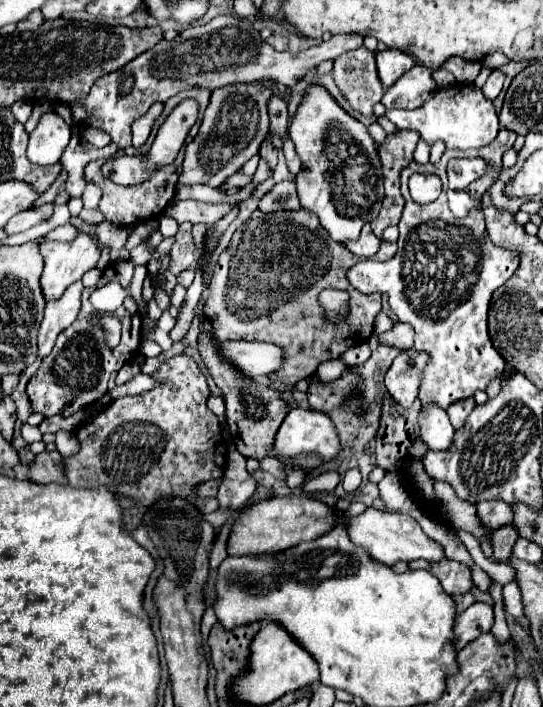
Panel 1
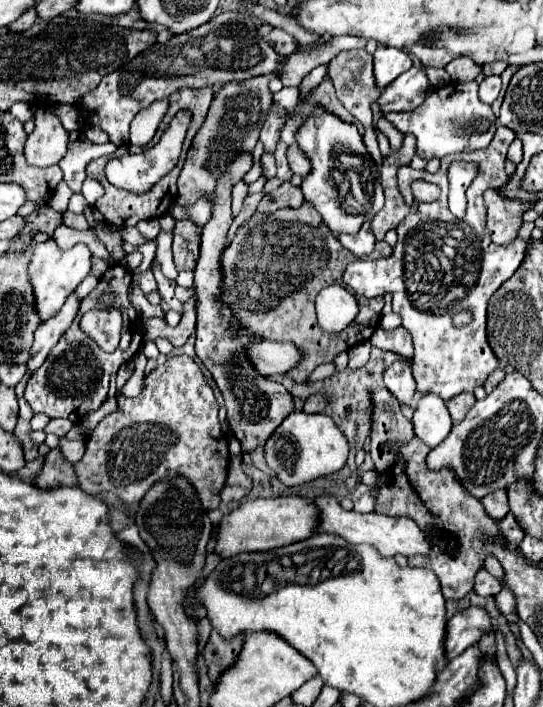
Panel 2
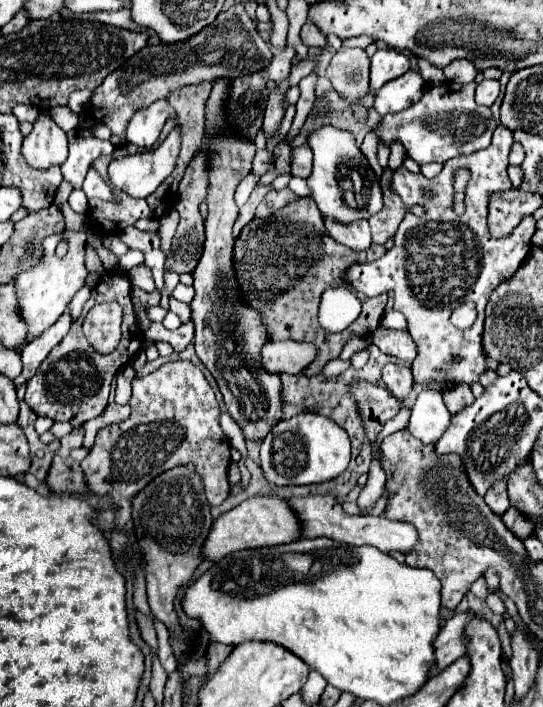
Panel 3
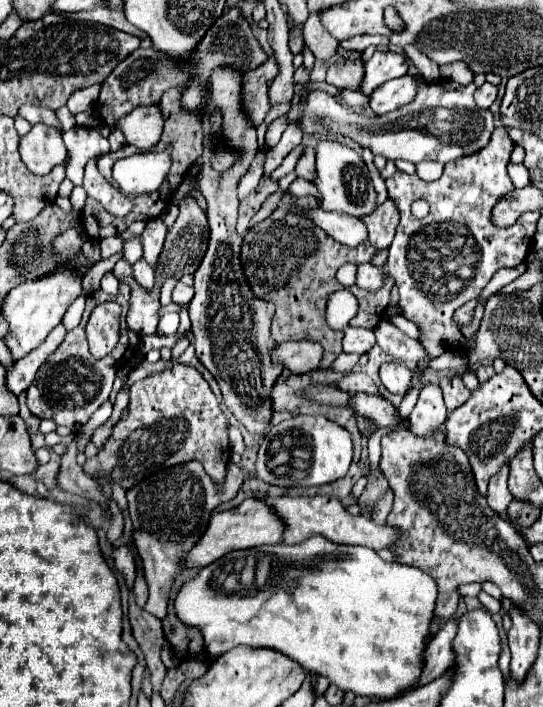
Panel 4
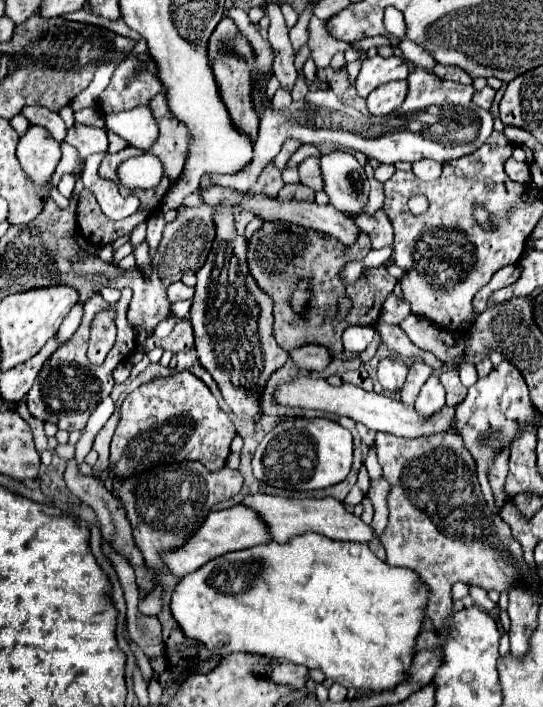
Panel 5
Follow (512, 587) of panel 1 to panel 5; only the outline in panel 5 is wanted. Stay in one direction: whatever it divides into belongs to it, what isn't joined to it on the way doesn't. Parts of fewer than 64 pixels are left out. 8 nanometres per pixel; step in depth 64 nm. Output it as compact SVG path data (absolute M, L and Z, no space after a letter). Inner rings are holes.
M472 586L470 588L470 596L472 596L472 600L474 600L474 604L478 604L482 610L486 610L486 612L492 612L498 604L496 602L492 602L490 598L488 598L488 594L486 594L486 590L482 590L482 588L476 588L476 586Z

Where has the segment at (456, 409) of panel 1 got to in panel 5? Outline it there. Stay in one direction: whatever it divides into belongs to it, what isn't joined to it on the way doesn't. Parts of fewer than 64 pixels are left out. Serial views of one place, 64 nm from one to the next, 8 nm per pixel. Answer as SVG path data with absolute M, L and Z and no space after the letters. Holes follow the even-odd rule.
M444 370L440 374L440 382L446 390L446 406L458 406L464 400L466 392L468 392L460 382L458 372L456 370Z

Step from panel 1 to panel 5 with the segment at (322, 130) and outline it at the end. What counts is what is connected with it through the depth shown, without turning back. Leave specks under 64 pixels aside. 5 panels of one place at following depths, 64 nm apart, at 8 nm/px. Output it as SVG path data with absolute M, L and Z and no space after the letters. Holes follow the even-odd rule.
M332 150L320 156L324 192L340 212L360 214L368 204L370 182L354 154Z

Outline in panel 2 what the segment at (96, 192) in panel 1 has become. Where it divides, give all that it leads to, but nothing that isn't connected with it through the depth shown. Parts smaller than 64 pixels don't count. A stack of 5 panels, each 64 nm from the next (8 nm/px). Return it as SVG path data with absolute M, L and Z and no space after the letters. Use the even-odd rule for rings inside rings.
M88 178L88 180L84 182L84 186L82 186L82 194L84 194L84 198L86 198L88 206L94 206L94 204L96 204L96 200L104 194L104 188L100 186L100 182L96 182L96 180Z

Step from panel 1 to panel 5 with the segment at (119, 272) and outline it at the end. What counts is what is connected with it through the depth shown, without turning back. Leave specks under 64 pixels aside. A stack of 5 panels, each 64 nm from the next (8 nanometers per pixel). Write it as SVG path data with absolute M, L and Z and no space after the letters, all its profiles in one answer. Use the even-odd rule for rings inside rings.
M124 288L120 300L116 302L116 326L118 326L118 336L116 336L116 344L112 348L112 358L106 358L100 366L88 362L86 358L86 350L88 350L88 330L90 330L90 322L94 318L94 314L102 308L106 308L108 304L104 302L104 298L100 294L94 294L92 298L86 300L84 304L84 318L80 328L72 334L72 338L68 342L64 342L42 366L42 370L38 372L34 386L28 392L28 410L34 418L38 420L48 420L54 422L58 428L62 430L82 430L88 422L88 416L92 414L92 410L112 392L114 386L114 378L112 378L112 370L122 364L136 348L136 336L132 326L126 322L126 310L128 310L128 302L132 298L132 290Z

